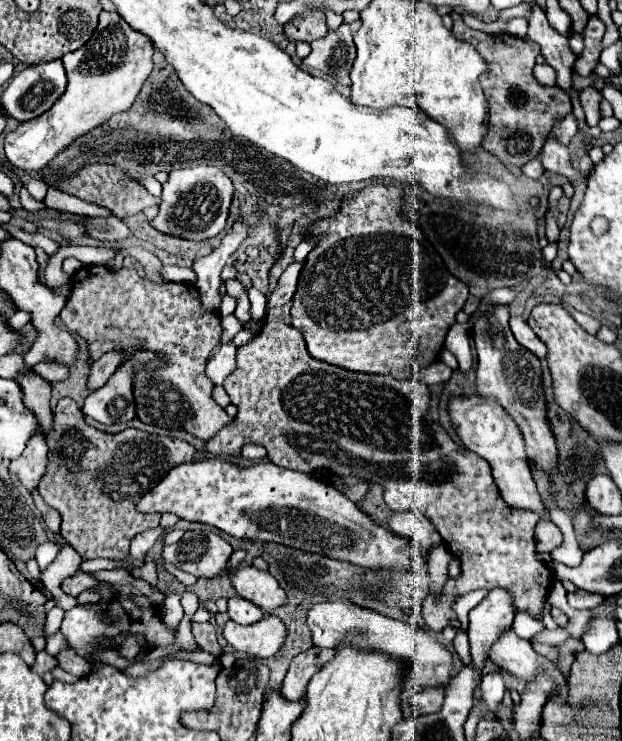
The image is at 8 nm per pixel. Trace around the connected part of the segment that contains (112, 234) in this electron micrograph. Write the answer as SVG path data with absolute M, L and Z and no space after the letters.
M90 217L86 229L92 237L106 239L106 241L118 241L118 239L126 239L126 237L132 235L130 227L124 225L124 221L118 219L118 217L110 217L110 219Z

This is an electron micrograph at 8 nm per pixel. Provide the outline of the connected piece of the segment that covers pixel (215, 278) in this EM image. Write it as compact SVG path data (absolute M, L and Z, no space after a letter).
M236 223L234 229L224 237L222 245L212 251L208 257L194 261L194 273L196 273L196 289L200 293L200 305L208 313L220 311L220 285L222 285L222 265L226 265L226 259L238 249L240 241L246 237L246 225Z

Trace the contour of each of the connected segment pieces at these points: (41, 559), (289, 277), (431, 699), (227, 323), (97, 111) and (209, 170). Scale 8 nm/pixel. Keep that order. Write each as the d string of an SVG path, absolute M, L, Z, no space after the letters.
M48 541L48 543L40 545L40 549L36 549L36 561L38 561L38 567L40 567L40 569L46 569L46 567L54 561L56 553L58 553L58 545L56 545L56 543Z
M294 261L292 265L286 267L286 271L282 273L276 289L272 291L270 299L268 299L268 307L276 307L276 305L284 305L292 299L294 291L296 291L296 281L298 281L298 275L300 275L300 269L302 269L302 261Z
M426 689L422 691L422 715L436 713L442 709L444 703L444 689Z
M226 315L222 317L222 343L228 343L240 329L242 329L242 321L236 315Z
M100 13L100 21L98 27L94 31L94 35L88 39L88 43L84 47L80 47L78 51L72 51L68 55L62 57L66 73L68 73L68 87L64 91L64 95L50 107L50 111L42 113L40 117L28 121L28 123L20 123L20 127L12 133L6 135L4 147L6 147L6 157L8 161L18 167L18 169L42 169L58 151L66 149L78 135L84 135L86 131L90 131L92 127L104 123L110 115L120 113L124 109L128 109L132 105L132 101L136 99L138 91L142 89L146 77L152 71L152 55L154 55L154 43L150 37L146 37L144 33L132 29L118 13Z
M196 165L170 171L170 177L162 189L160 211L150 225L162 233L182 239L192 239L192 241L210 239L226 227L234 193L236 193L234 183L218 167Z

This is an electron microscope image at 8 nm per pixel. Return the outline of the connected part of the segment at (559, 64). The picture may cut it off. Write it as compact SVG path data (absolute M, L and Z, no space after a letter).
M536 1L530 3L528 37L542 47L546 63L556 71L556 85L562 89L572 89L572 67L576 55L568 47L568 37L562 37L548 25L546 13Z

